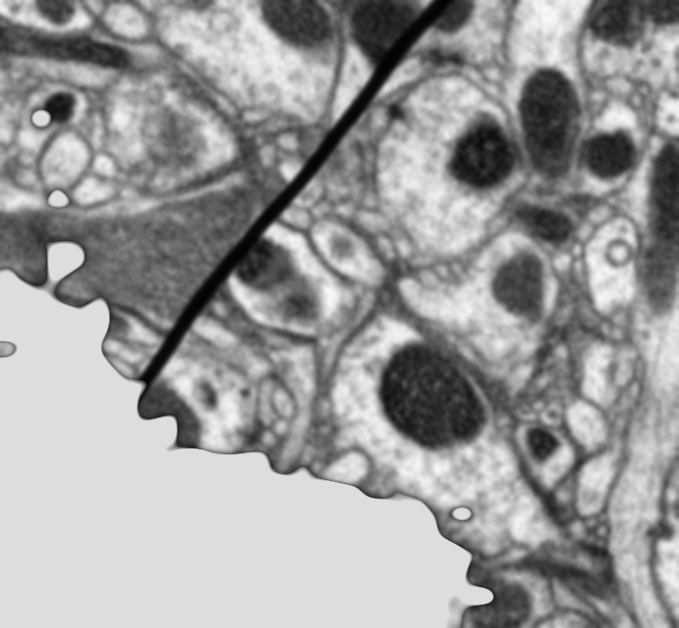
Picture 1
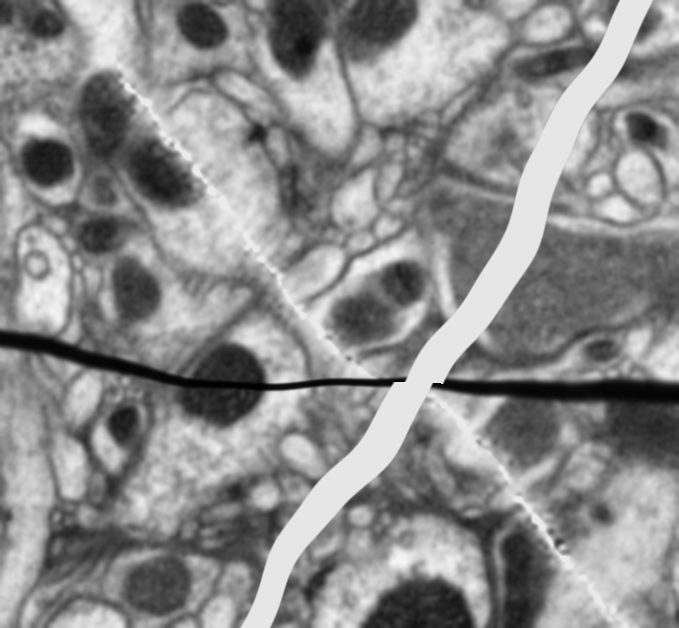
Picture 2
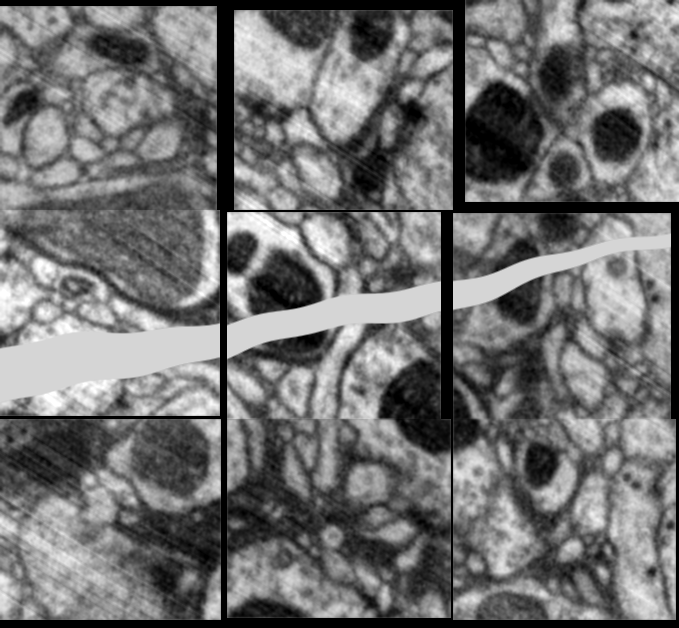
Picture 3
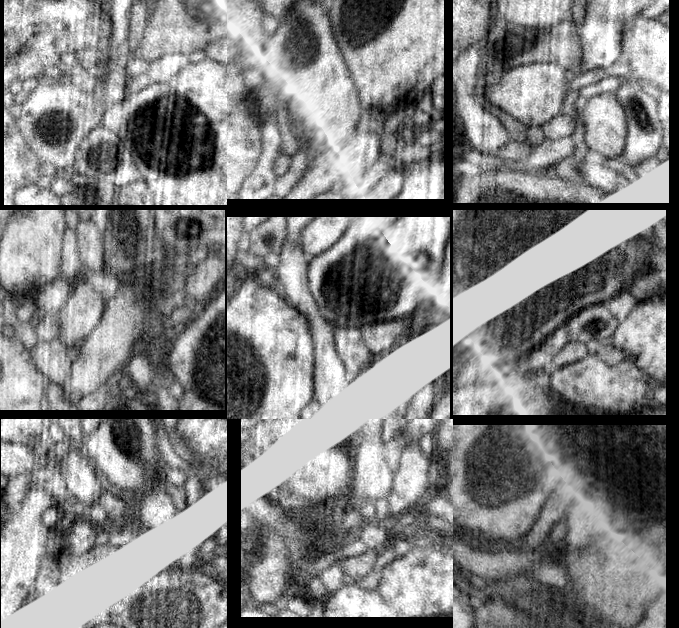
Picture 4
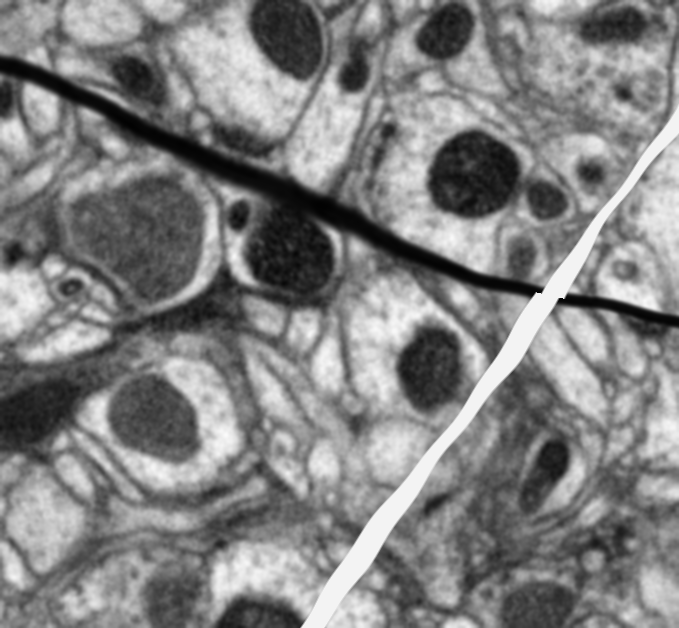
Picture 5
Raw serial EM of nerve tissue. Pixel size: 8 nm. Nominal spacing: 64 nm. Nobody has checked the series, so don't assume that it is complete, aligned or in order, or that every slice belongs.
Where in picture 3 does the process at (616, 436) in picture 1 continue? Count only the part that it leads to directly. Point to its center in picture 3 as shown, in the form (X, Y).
(588, 510)

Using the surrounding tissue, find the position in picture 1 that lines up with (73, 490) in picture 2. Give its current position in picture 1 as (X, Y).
(587, 507)

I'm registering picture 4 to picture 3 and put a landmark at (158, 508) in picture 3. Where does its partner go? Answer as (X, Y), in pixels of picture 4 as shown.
(518, 524)

